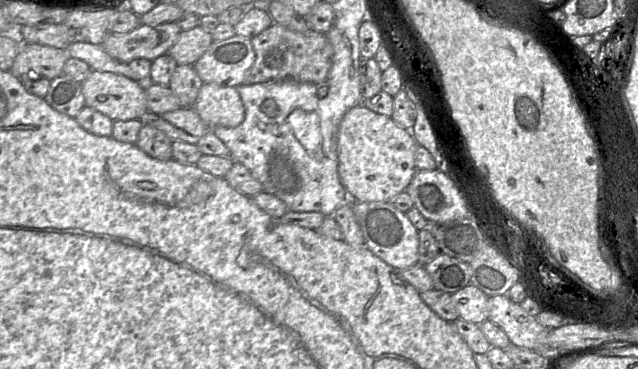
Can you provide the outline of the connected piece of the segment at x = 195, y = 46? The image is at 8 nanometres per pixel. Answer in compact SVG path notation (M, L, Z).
M200 26L187 31L181 31L175 43L168 50L177 65L194 65L212 44L210 32Z

